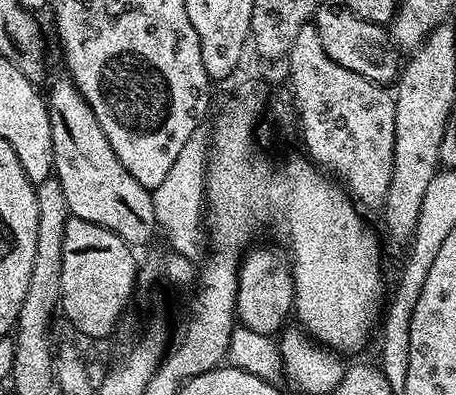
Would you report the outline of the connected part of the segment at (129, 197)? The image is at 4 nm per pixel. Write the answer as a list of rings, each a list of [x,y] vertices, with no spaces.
[[[61,77],[54,80],[52,88],[46,91],[46,102],[54,145],[52,166],[55,178],[62,185],[62,193],[66,193],[69,216],[94,221],[102,225],[102,229],[118,233],[118,237],[133,249],[146,246],[152,234],[158,231],[151,190],[138,185],[138,181],[126,173],[126,165],[118,161],[118,153],[110,149],[106,133],[102,133],[98,117],[94,117],[90,105],[86,105],[82,93],[71,79]]]

